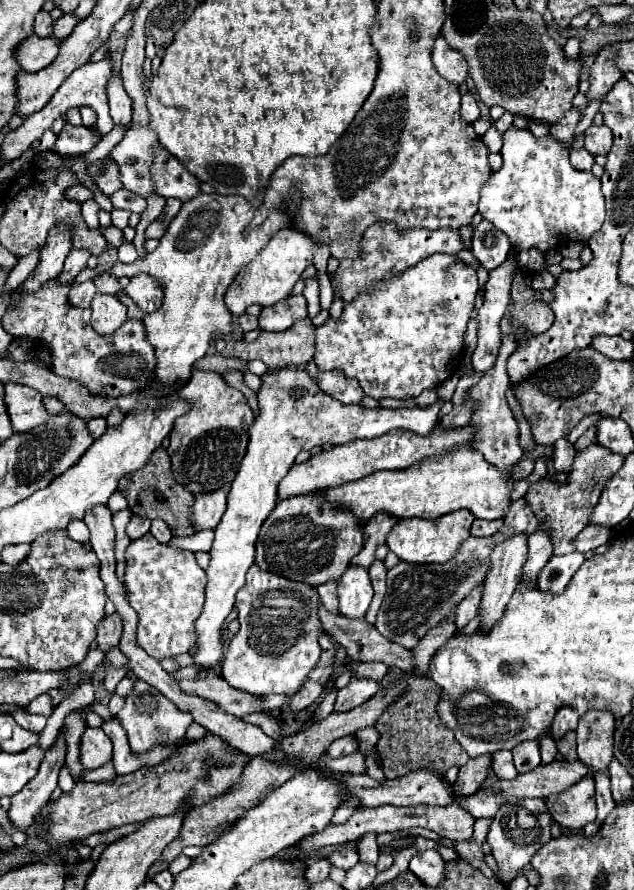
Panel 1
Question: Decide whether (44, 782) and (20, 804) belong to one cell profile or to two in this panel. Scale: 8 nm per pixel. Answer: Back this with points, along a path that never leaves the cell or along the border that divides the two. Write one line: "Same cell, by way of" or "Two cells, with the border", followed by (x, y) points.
Same cell, by way of (26, 811)

